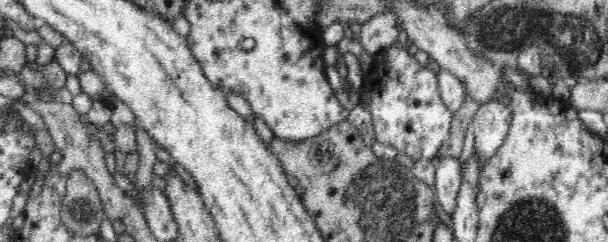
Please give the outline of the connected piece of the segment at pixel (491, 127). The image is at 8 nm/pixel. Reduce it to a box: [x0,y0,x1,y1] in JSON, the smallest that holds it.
[469,98,512,169]

